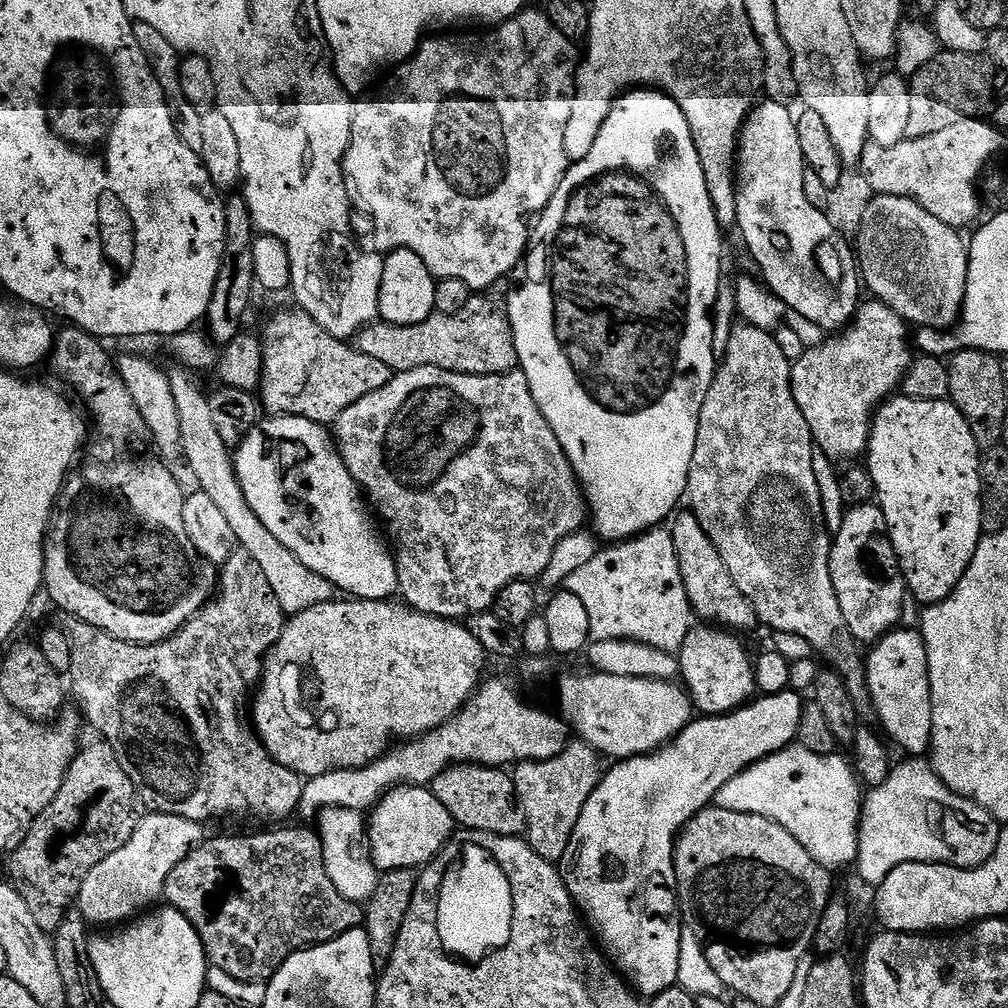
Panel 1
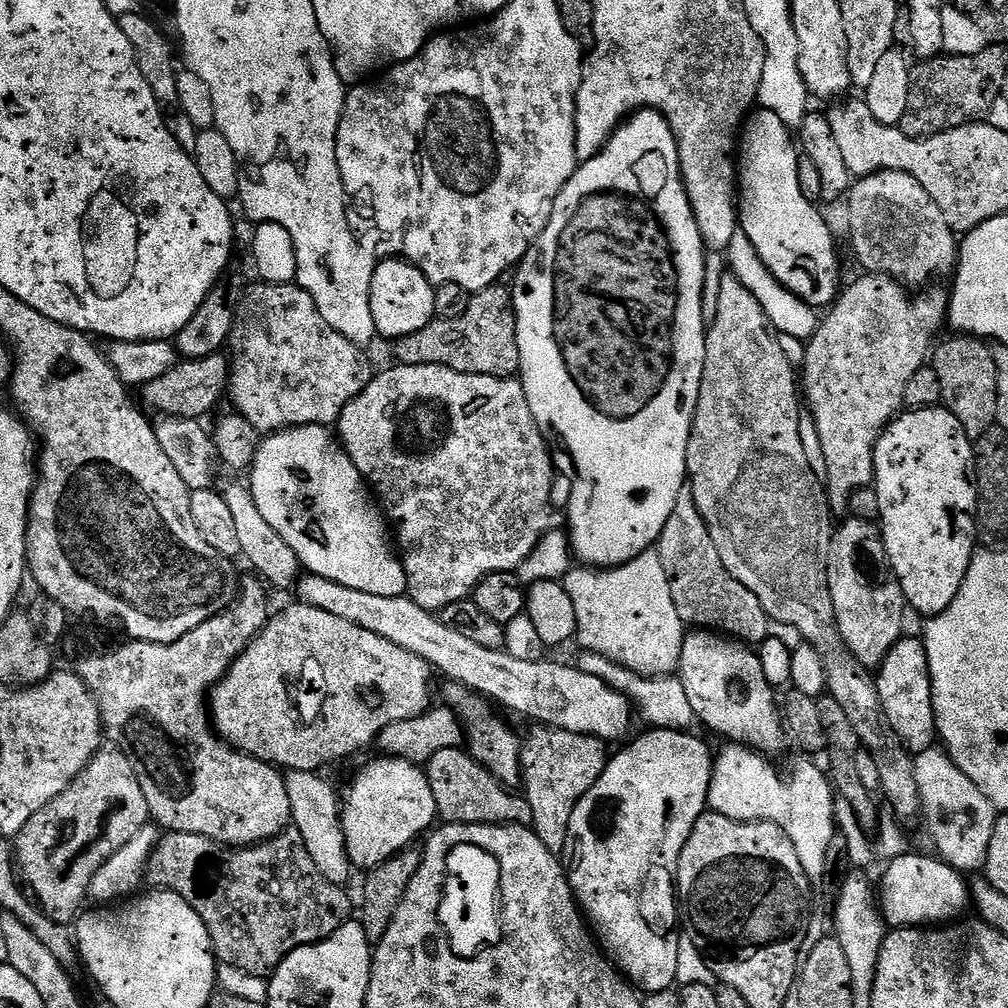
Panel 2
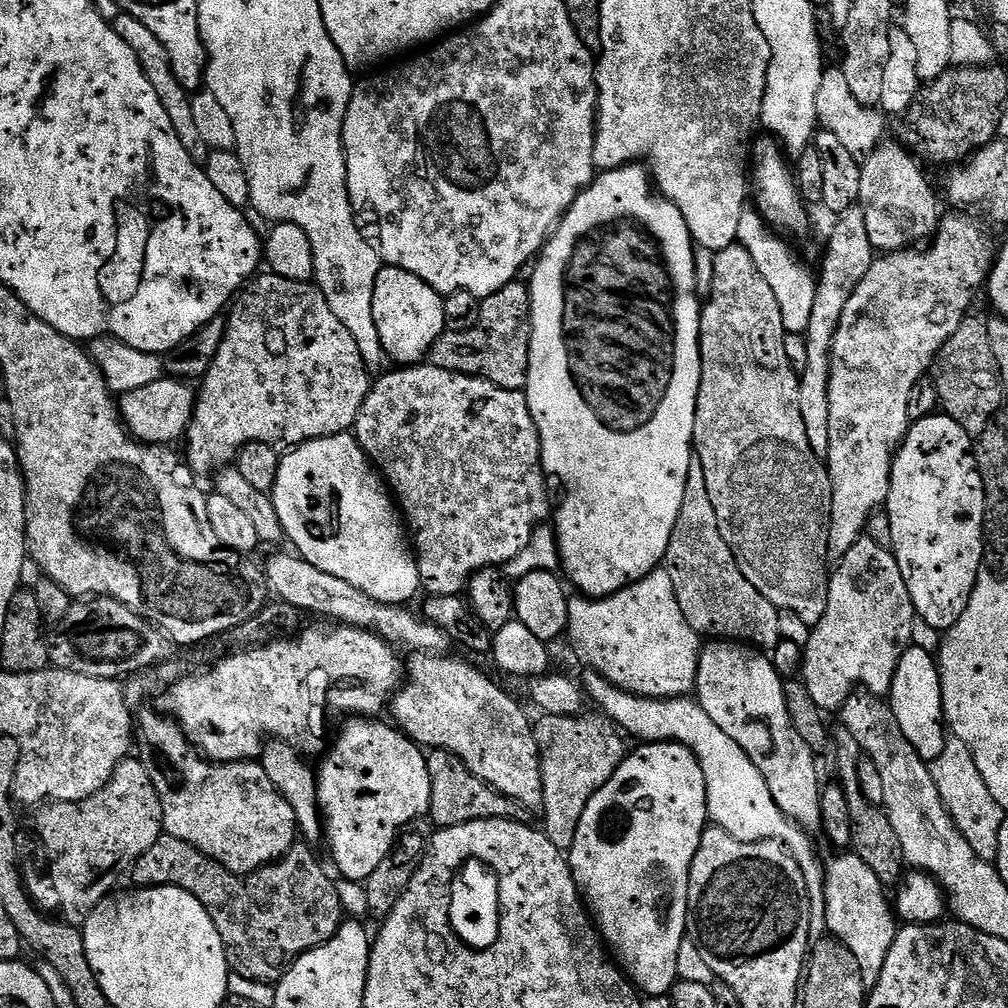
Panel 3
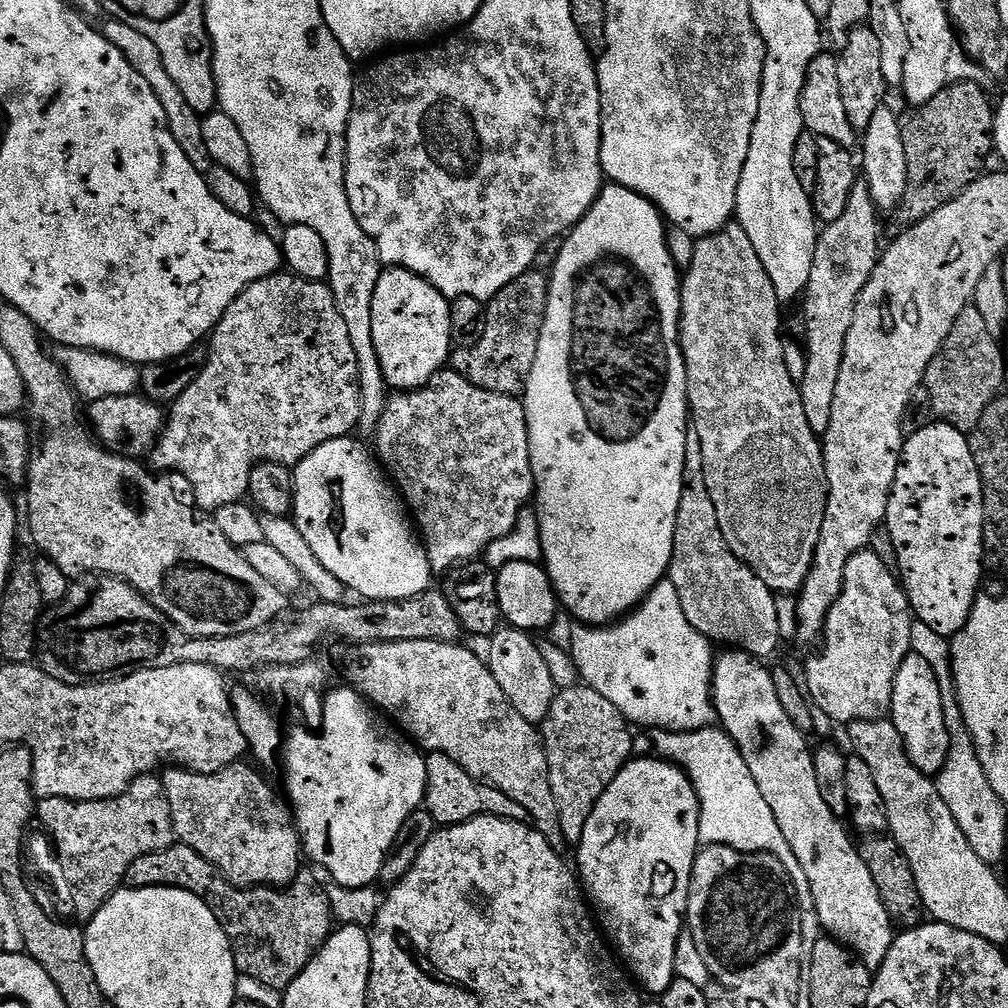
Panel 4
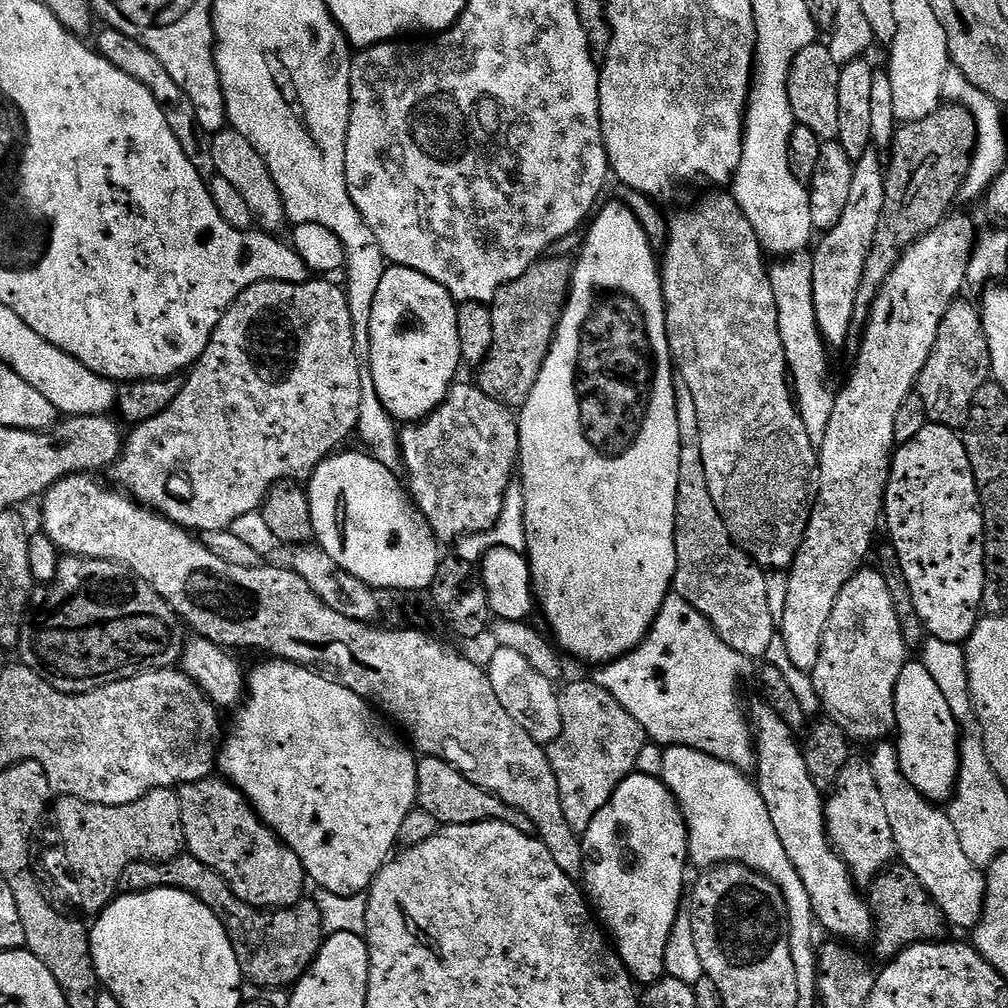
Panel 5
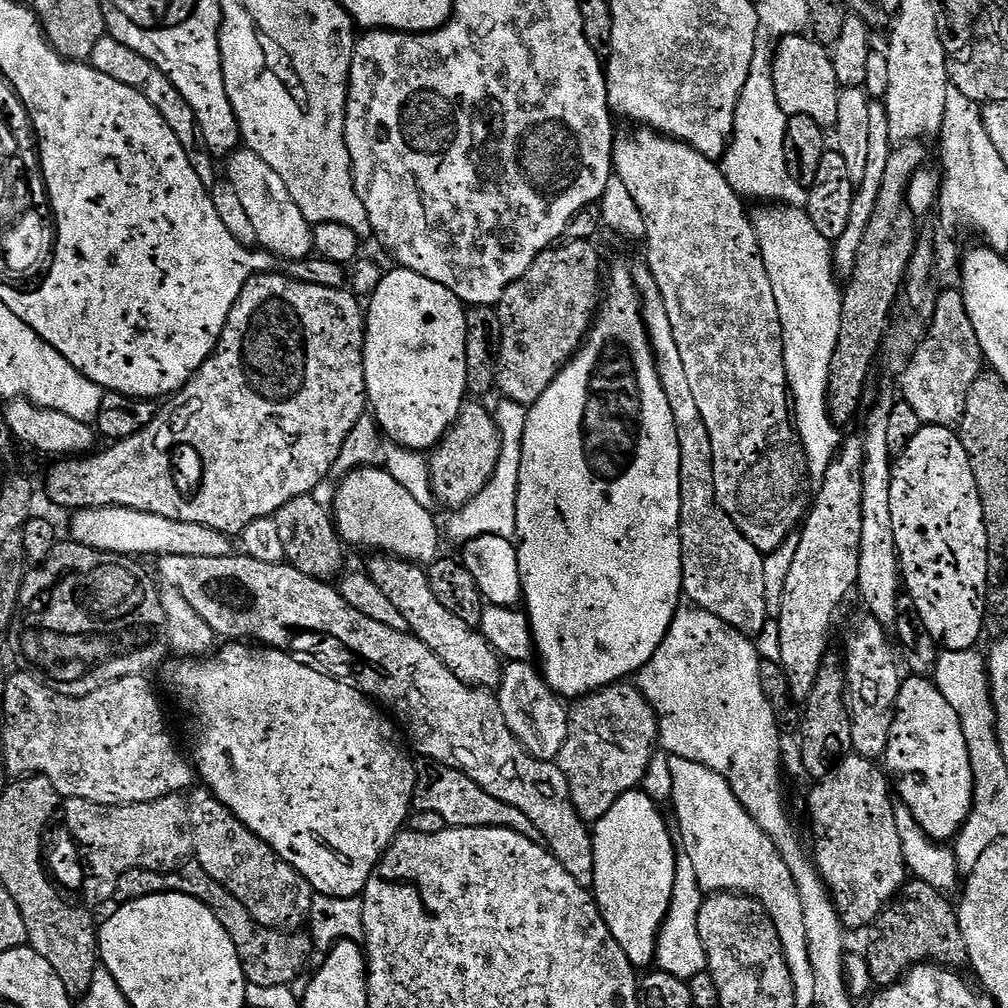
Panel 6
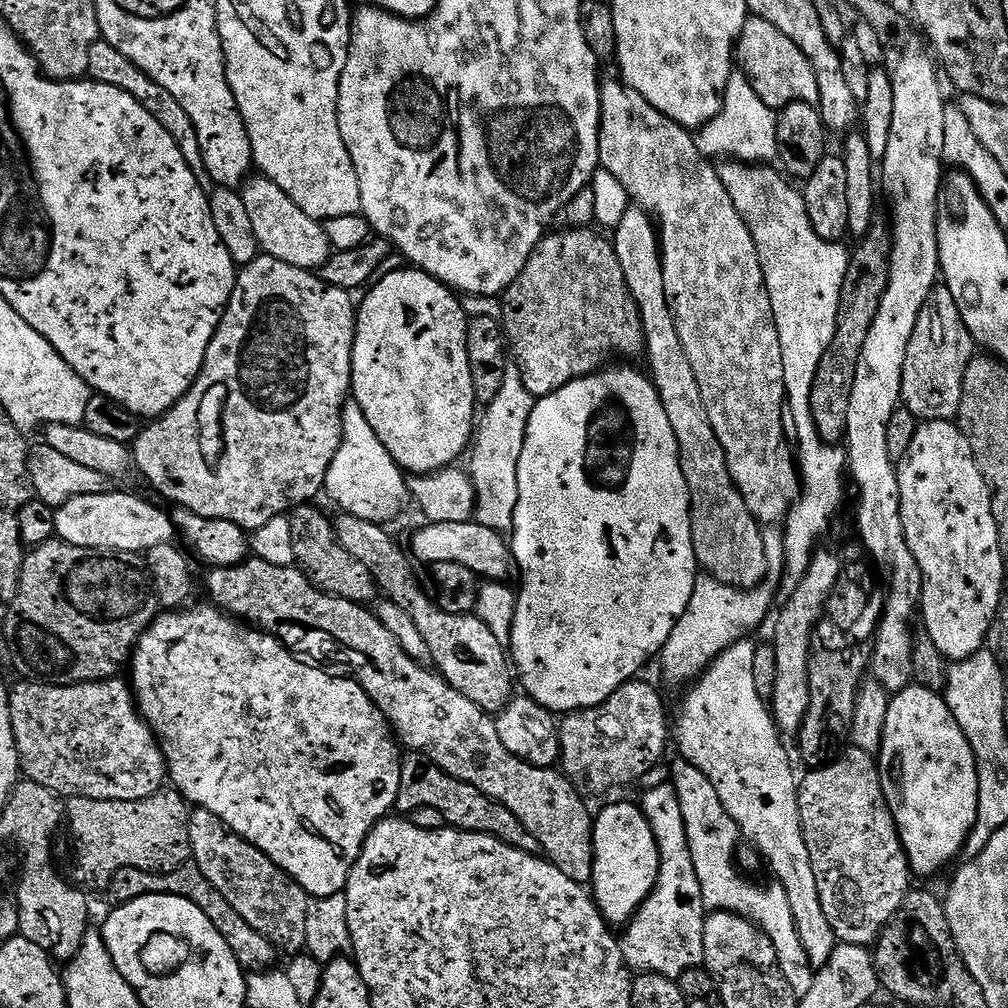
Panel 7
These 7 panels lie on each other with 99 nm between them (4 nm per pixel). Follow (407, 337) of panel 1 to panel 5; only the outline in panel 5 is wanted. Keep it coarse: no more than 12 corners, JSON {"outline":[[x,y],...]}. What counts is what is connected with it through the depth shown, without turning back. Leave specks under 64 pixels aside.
{"outline":[[537,260],[490,302],[474,380],[523,408],[568,301],[573,261]]}

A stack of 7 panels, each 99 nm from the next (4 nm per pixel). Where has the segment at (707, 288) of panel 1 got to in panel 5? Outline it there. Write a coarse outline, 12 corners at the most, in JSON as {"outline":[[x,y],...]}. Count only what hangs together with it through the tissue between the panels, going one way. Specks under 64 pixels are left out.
{"outline":[[587,225],[518,412],[528,569],[608,665],[676,579],[658,256]]}

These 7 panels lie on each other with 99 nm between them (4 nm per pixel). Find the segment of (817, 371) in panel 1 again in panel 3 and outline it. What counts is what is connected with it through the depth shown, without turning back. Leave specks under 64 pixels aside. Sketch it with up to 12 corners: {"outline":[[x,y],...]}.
{"outline":[[945,215],[873,259],[830,362],[842,558],[888,502],[894,446],[994,244]]}

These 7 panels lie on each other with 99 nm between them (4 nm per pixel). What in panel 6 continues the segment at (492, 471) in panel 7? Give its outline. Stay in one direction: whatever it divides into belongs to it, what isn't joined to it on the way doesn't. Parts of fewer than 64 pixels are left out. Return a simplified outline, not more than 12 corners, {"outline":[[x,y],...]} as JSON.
{"outline":[[501,399],[501,437],[488,483],[451,513],[446,536],[512,540],[526,412]]}

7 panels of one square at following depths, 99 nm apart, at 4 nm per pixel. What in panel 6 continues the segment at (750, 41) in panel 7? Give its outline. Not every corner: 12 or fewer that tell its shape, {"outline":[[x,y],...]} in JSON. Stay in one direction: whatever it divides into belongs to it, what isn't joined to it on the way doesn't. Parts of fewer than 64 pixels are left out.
{"outline":[[783,37],[771,57],[788,116],[838,122],[841,85],[829,49]]}

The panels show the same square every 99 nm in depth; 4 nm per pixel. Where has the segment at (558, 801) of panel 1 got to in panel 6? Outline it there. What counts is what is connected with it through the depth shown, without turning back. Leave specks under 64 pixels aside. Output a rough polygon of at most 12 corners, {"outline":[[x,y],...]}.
{"outline":[[632,682],[573,704],[558,763],[595,822],[658,748]]}

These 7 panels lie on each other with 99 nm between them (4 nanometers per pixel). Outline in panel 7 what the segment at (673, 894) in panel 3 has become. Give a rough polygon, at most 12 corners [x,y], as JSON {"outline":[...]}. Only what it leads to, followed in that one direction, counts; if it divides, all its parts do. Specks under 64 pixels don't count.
{"outline":[[643,807],[594,816],[591,895],[627,925],[660,877]]}

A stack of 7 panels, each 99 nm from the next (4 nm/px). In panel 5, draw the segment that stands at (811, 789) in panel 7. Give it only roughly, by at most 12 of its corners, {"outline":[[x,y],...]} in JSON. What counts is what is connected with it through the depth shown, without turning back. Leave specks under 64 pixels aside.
{"outline":[[867,759],[827,797],[828,838],[857,885],[897,859]]}

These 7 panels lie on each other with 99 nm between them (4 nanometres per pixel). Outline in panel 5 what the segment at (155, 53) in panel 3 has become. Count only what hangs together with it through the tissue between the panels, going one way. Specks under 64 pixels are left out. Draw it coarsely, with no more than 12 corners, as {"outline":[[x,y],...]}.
{"outline":[[104,26],[102,58],[142,82],[205,182],[216,175],[194,105],[166,66],[134,38]]}

